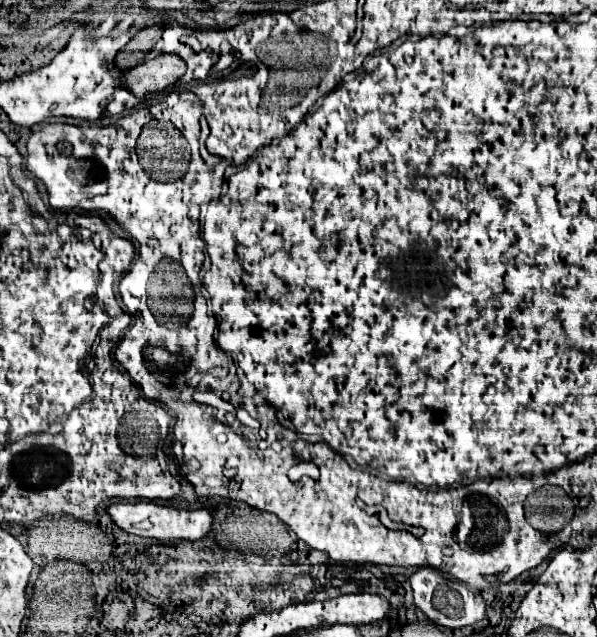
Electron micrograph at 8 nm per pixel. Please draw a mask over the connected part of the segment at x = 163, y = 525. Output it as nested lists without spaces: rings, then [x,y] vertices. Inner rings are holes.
[[[118,502],[108,508],[108,514],[116,522],[116,526],[122,528],[124,532],[146,536],[146,538],[156,538],[156,540],[190,540],[190,542],[206,538],[212,530],[212,520],[214,520],[212,512],[208,512],[206,508],[178,510],[170,506],[158,506],[154,502],[134,502],[134,504]]]

